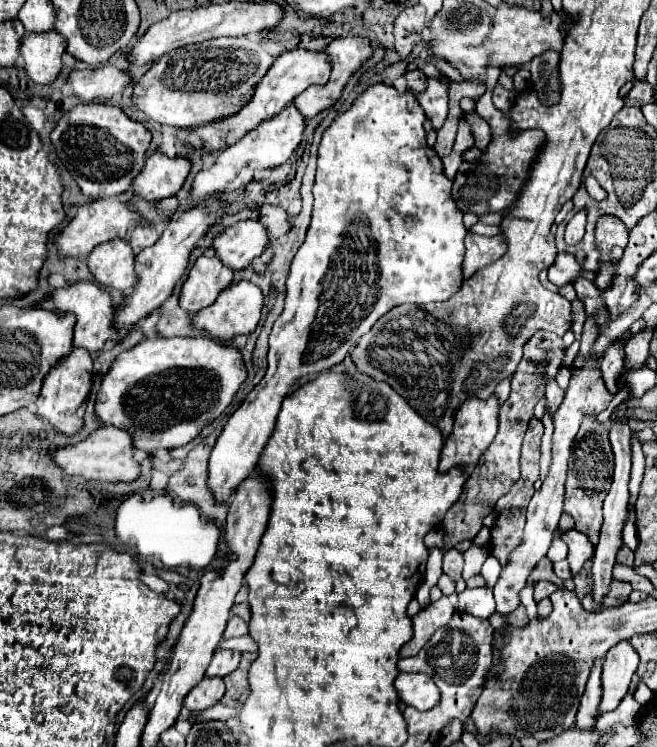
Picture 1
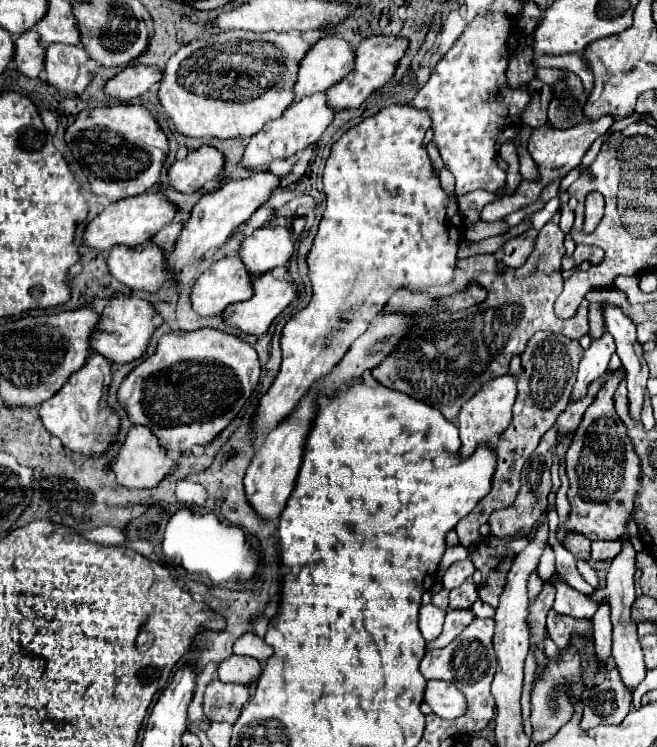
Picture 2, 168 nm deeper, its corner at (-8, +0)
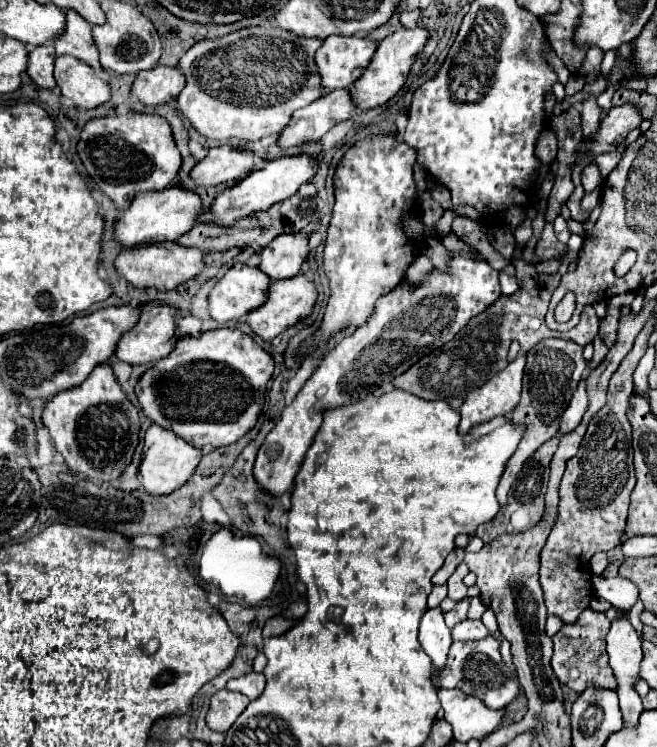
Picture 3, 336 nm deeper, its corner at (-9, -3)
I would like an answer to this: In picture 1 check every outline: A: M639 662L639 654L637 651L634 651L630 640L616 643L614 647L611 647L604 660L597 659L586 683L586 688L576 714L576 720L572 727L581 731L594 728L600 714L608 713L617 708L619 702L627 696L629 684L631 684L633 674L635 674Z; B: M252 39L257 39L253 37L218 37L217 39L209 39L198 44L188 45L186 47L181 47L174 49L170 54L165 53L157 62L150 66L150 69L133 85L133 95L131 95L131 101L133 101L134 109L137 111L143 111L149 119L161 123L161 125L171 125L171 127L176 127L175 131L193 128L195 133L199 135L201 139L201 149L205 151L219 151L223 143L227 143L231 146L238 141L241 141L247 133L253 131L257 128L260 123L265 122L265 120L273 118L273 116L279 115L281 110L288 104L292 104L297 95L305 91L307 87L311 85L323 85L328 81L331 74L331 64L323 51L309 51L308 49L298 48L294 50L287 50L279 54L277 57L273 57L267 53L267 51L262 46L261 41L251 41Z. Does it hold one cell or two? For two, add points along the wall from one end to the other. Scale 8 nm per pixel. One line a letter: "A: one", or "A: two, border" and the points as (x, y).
A: two, border (604, 660), (601, 663), (601, 696), (597, 708), (599, 714)
B: two, border (274, 58), (252, 88), (248, 100), (235, 113), (193, 128)

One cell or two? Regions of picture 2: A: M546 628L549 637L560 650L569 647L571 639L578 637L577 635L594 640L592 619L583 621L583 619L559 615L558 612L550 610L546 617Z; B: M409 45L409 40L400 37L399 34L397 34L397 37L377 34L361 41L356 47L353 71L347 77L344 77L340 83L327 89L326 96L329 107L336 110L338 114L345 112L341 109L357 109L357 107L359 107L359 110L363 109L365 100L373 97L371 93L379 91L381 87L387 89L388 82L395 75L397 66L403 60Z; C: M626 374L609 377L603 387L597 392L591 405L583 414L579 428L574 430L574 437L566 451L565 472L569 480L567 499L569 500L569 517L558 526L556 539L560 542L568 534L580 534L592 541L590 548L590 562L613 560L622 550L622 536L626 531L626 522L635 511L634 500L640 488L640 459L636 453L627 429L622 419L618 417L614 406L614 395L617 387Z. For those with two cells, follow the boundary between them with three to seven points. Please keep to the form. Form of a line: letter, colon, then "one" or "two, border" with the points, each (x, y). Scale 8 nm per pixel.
A: one
B: one
C: two, border (621, 539), (599, 539), (592, 542)

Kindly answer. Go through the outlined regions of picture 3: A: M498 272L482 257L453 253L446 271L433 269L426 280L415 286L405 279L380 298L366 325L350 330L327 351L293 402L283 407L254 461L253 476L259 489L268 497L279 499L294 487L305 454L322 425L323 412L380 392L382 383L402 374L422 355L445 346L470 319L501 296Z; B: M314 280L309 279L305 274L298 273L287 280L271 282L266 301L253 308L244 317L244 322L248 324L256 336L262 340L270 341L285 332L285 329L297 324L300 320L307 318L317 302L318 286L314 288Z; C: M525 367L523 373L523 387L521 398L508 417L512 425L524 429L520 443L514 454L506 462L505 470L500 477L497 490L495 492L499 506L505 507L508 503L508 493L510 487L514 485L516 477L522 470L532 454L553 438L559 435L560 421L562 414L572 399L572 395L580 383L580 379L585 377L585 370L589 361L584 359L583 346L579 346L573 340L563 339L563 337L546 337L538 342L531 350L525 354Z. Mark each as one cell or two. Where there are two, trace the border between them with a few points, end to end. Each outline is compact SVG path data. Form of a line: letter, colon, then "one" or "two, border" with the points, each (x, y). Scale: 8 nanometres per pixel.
A: one
B: one
C: one

